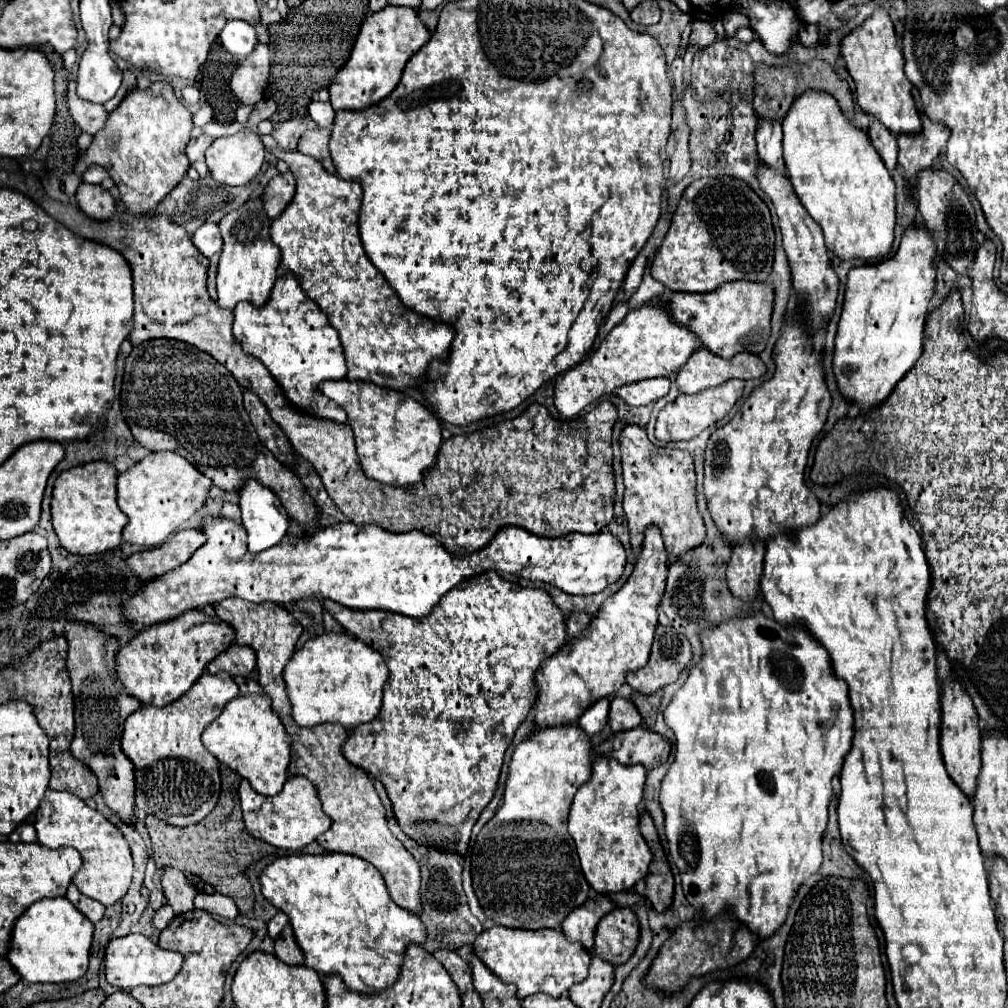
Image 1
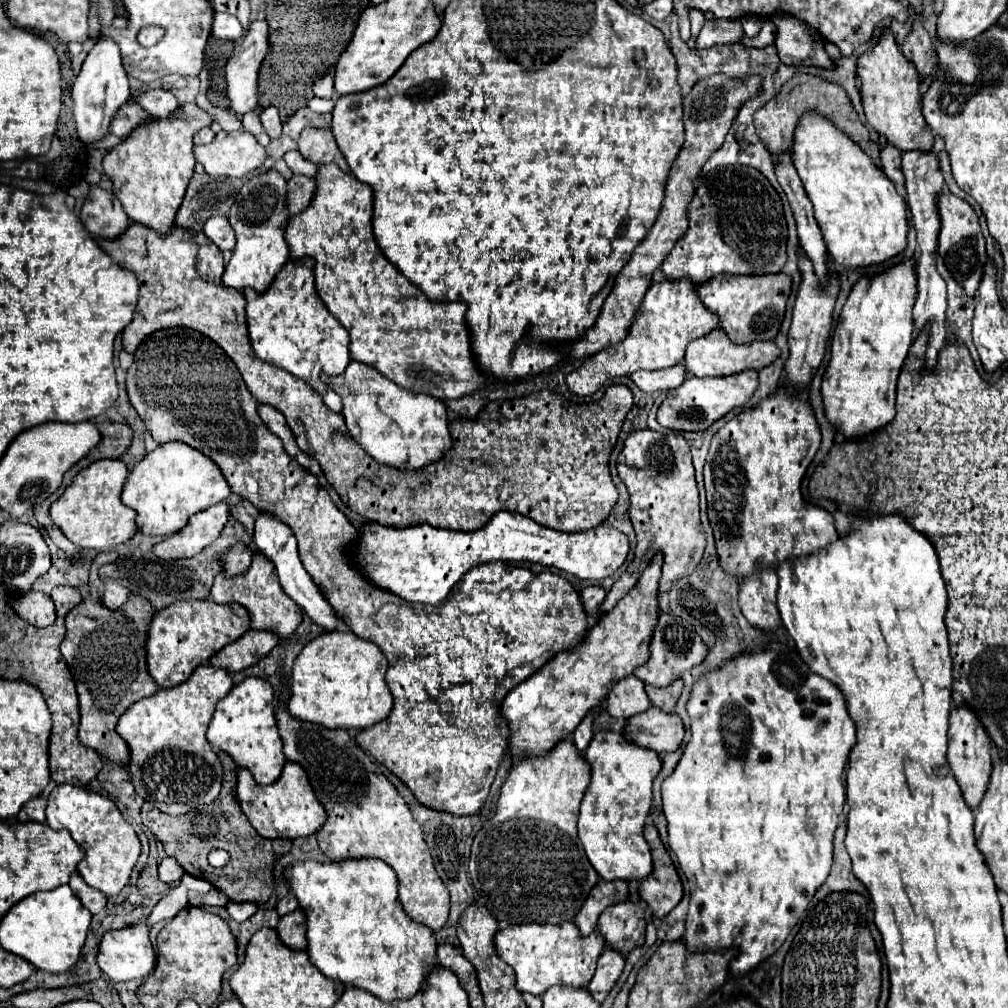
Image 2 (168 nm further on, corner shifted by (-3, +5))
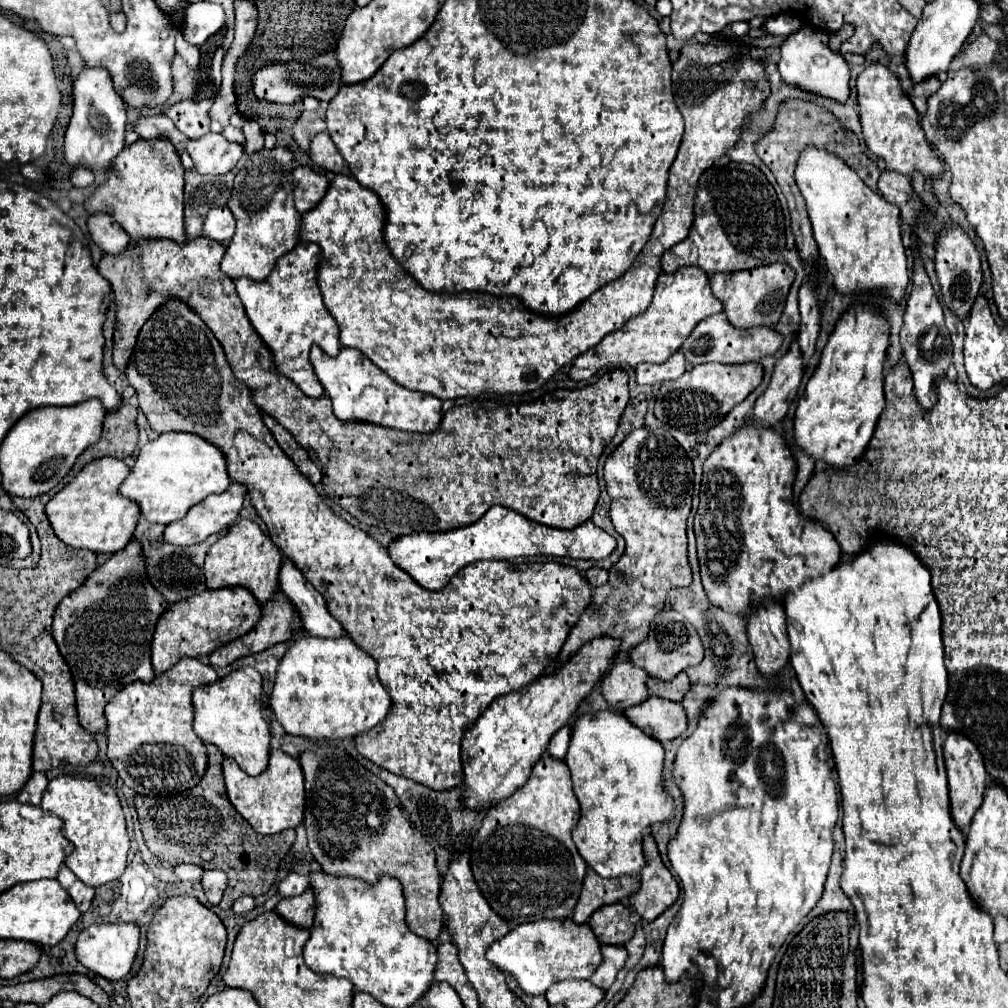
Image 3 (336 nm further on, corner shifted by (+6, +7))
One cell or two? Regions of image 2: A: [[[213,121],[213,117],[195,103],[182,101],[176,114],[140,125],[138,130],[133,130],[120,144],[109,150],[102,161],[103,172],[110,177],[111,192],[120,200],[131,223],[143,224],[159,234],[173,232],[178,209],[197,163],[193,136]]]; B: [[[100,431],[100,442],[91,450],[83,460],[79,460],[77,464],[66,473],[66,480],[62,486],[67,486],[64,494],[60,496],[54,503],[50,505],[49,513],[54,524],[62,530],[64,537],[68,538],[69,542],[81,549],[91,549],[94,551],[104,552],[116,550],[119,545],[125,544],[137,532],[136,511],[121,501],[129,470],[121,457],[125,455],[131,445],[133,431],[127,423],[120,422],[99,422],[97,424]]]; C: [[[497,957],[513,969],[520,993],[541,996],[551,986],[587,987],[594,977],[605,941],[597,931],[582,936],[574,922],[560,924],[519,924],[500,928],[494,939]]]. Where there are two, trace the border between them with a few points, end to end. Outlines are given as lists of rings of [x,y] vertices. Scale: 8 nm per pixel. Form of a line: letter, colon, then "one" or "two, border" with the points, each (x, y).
A: one
B: two, border (120, 459), (101, 458), (93, 461), (83, 468), (67, 486)
C: one

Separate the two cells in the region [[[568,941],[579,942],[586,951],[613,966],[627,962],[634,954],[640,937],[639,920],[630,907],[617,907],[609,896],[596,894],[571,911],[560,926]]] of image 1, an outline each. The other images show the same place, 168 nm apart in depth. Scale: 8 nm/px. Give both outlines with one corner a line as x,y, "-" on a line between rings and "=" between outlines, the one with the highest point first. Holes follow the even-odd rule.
596,894
586,903
571,911
561,930
568,941
579,942
586,951
592,952
595,931
604,915
610,913
616,905
609,896
=
615,906
597,925
591,954
617,966
631,958
639,937
639,920
633,909

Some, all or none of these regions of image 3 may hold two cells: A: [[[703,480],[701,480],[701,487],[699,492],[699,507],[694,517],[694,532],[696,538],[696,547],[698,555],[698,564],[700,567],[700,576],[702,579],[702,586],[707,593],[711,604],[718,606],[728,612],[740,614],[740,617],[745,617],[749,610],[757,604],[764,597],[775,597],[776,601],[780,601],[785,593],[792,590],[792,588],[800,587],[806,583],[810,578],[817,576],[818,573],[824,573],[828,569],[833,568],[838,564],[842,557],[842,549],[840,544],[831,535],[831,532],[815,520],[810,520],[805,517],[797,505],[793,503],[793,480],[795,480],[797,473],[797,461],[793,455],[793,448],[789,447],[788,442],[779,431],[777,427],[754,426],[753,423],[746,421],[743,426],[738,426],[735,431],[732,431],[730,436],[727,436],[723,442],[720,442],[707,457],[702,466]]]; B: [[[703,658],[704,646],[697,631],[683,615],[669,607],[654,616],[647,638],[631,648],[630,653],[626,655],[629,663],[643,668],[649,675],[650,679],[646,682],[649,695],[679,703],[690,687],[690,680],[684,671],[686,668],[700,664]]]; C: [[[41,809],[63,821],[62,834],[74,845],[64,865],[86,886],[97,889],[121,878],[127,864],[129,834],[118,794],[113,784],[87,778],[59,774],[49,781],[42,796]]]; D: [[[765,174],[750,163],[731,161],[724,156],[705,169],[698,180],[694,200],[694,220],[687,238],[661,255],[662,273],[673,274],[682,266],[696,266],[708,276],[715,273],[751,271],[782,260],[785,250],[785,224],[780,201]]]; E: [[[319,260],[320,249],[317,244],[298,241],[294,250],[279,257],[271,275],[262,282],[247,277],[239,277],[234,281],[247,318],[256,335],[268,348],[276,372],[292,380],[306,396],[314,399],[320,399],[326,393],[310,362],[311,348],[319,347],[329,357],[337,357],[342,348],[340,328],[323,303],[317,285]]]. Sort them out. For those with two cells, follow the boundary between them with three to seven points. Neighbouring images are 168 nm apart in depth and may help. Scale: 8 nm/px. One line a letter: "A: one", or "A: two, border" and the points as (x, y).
A: one
B: two, border (683, 672), (681, 671), (667, 680), (650, 679)
C: one
D: one
E: one

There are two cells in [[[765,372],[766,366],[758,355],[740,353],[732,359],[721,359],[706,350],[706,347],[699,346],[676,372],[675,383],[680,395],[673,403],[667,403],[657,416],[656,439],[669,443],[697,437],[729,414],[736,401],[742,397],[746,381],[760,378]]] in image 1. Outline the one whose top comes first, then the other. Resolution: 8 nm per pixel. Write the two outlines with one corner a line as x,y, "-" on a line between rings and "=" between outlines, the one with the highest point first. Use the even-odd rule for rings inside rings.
699,346
676,372
675,383
680,394
695,395
731,379
746,382
760,378
765,372
766,366
758,355
740,353
732,359
721,359
=
731,379
695,395
680,394
673,403
667,403
657,416
656,439
669,443
669,441
686,441
697,437
703,430
711,427
717,421
722,421
729,414
736,401
742,397
744,385
745,382
741,379

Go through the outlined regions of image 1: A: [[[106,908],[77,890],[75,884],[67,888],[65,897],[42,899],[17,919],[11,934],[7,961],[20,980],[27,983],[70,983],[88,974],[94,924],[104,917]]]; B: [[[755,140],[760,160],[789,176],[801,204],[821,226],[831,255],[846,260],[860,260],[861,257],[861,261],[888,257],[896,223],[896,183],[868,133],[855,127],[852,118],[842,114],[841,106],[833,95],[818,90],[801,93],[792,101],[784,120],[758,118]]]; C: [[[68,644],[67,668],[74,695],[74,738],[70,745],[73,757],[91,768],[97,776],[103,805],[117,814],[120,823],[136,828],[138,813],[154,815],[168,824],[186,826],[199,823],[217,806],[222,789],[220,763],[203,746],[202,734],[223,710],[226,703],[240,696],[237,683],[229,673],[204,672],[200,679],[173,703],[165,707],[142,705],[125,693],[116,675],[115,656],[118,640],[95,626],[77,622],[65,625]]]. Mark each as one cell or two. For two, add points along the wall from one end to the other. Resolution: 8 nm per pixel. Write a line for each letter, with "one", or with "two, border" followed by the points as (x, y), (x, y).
A: two, border (66, 896), (78, 910), (94, 923)
B: two, border (781, 121), (781, 156), (787, 174)
C: two, border (142, 705), (124, 721), (120, 739), (122, 752), (133, 765), (133, 797), (137, 813)

